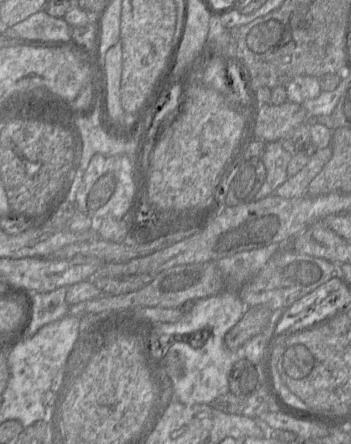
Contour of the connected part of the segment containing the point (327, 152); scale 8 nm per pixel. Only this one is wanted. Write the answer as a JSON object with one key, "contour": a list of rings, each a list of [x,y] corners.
{"contour":[[[332,144],[320,148],[319,151],[312,155],[305,167],[298,173],[291,174],[275,193],[281,197],[302,197],[307,195],[312,180],[327,164],[332,154]]]}

